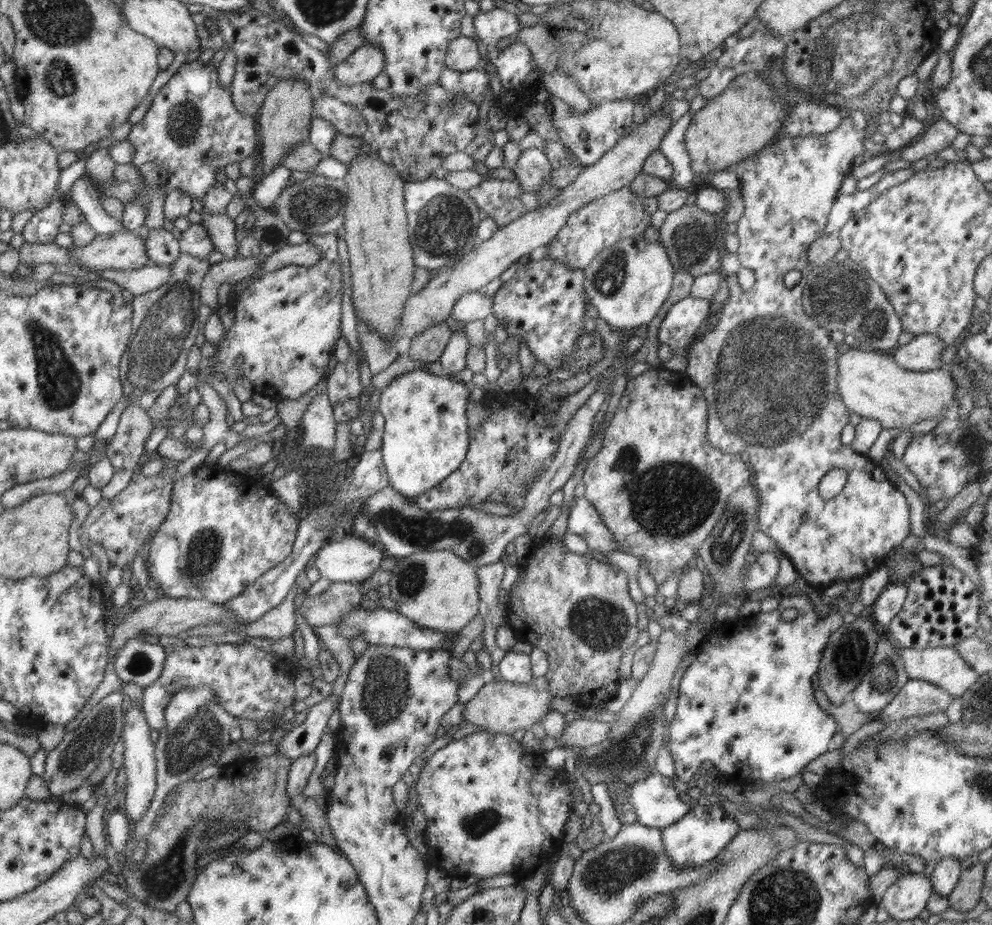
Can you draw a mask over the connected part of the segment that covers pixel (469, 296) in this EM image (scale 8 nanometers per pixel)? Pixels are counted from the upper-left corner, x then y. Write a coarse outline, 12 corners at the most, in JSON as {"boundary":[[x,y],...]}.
{"boundary":[[462,294],[449,316],[465,324],[493,314],[493,298]]}

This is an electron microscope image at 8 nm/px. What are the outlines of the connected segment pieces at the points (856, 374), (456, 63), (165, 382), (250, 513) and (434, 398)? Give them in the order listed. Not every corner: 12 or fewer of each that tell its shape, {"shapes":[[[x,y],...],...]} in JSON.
{"shapes":[[[864,346],[837,356],[849,412],[883,428],[958,418],[946,369]],[[460,35],[449,43],[445,66],[462,73],[482,65],[478,43]],[[181,252],[171,279],[134,295],[119,362],[130,403],[186,372],[203,327],[208,259]],[[242,469],[173,482],[148,574],[160,595],[240,596],[300,518]],[[417,369],[381,392],[389,485],[412,498],[469,447],[471,388]]]}

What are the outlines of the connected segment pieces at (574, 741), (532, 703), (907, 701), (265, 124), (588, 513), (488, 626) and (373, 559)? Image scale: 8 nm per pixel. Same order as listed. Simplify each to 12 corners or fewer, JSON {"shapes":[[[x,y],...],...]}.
{"shapes":[[[581,716],[570,723],[562,747],[604,742],[609,723]],[[494,676],[463,718],[513,735],[551,715],[544,677],[516,684]],[[909,679],[873,720],[889,723],[946,711],[953,699],[937,685]],[[280,80],[257,122],[264,175],[309,141],[314,94]],[[585,496],[573,500],[567,528],[597,555],[618,550]],[[507,563],[476,568],[484,646],[496,666],[507,651],[495,634],[508,609],[499,600]],[[346,533],[311,565],[332,582],[362,583],[380,570],[381,546]]]}

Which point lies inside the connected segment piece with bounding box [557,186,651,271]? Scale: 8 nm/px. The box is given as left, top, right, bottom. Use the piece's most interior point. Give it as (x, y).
(620, 214)

